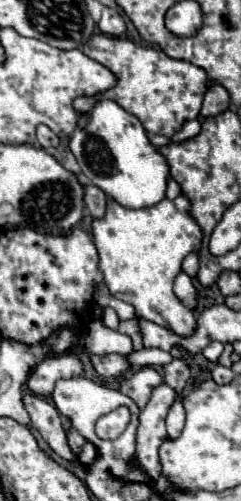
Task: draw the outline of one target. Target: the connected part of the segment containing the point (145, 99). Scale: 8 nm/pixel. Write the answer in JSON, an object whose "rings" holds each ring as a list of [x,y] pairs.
{"rings":[[[92,34],[92,38],[82,46],[82,52],[106,66],[116,76],[116,86],[94,94],[78,96],[74,100],[76,112],[90,112],[100,100],[114,100],[126,112],[134,114],[146,132],[174,136],[188,120],[200,116],[202,98],[206,94],[206,72],[184,60],[170,60],[162,50],[138,46],[128,38],[114,38],[108,34]]]}

